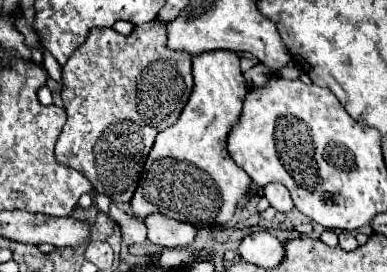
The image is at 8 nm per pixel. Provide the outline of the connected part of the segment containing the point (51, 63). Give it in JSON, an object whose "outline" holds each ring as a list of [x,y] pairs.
{"outline":[[[45,52],[43,54],[45,56],[45,60],[43,60],[43,66],[45,66],[45,70],[51,74],[51,78],[59,84],[59,86],[63,86],[63,82],[61,82],[61,66],[57,64],[57,60],[49,54],[49,52]]]}

